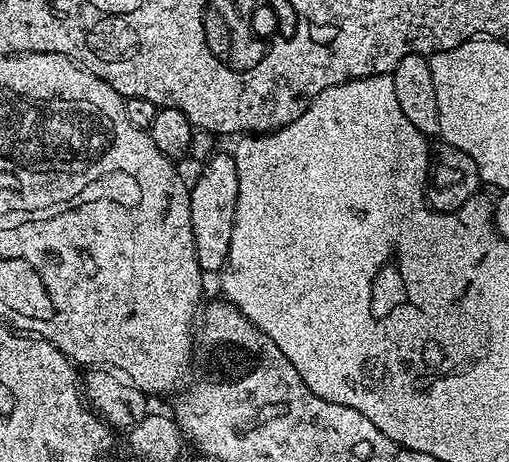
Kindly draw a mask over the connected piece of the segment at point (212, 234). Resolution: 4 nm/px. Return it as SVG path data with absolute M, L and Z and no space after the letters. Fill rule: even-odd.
M216 151L208 161L202 162L199 178L190 182L191 190L191 222L193 223L193 239L197 251L197 263L204 274L218 274L229 255L229 239L233 239L233 215L237 200L237 167L235 158L230 152Z

